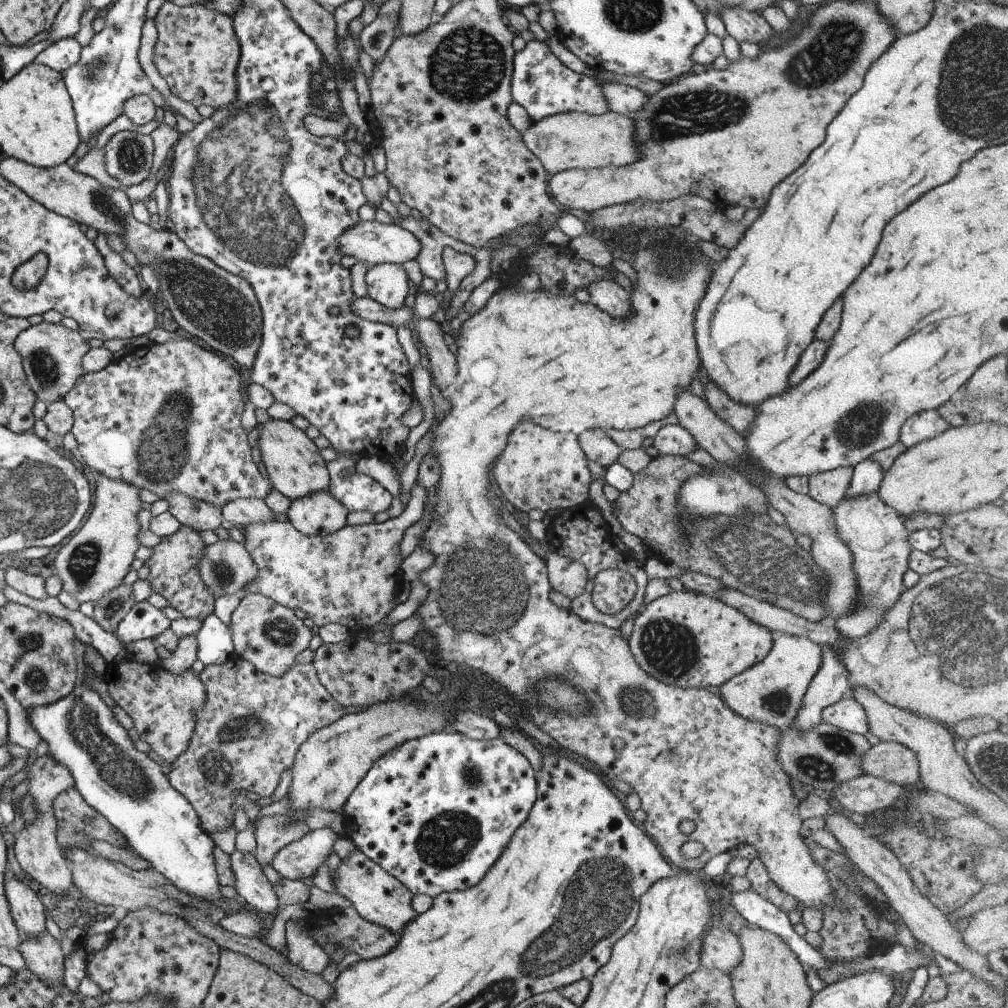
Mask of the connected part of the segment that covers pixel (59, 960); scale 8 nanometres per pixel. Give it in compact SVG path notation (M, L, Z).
M48 930L38 938L24 936L17 950L27 968L46 982L46 986L58 986L58 982L63 982L65 958L61 940L54 938Z

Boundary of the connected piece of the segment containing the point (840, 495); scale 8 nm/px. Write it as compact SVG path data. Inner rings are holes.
M850 466L818 472L809 477L808 495L824 506L836 509L848 492L852 475L853 468Z

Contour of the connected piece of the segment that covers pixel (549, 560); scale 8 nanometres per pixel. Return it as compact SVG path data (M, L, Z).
M548 552L545 563L551 588L573 600L584 594L588 584L588 570L578 560Z

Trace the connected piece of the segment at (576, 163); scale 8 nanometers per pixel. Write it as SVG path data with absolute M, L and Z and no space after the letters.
M567 112L533 121L522 133L524 144L540 159L550 174L570 169L601 169L633 164L642 154L634 146L634 118L622 113L593 115Z

